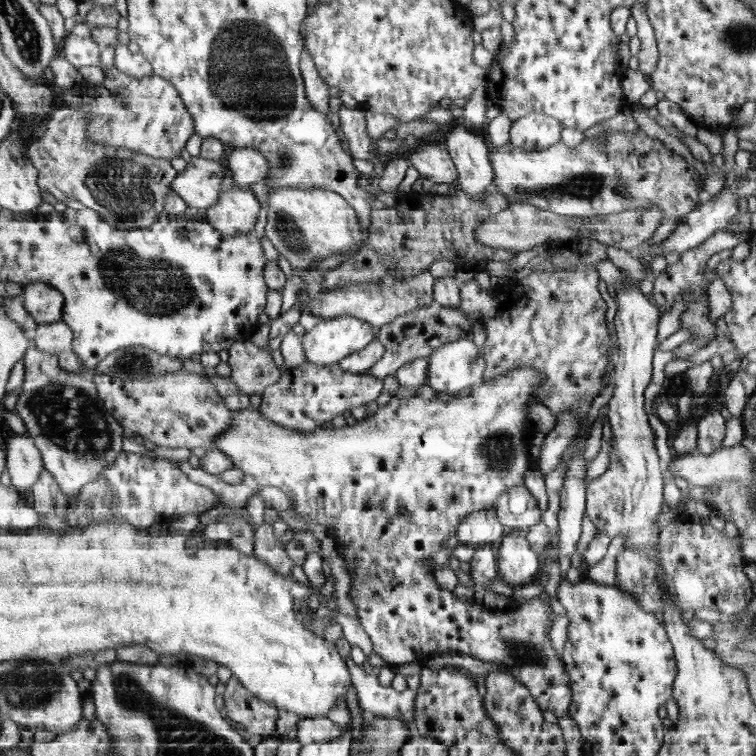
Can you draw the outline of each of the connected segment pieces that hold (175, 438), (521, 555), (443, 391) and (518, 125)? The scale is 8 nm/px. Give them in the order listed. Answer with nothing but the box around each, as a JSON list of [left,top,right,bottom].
[[91,370,235,450],[497,528,543,584],[423,340,487,398],[511,112,565,152]]

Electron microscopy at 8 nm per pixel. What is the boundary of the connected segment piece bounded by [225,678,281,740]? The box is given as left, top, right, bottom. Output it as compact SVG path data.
M231 678L225 702L227 702L227 718L245 728L249 734L259 736L263 740L277 738L281 710L273 704L263 702L259 696L247 690L237 678Z

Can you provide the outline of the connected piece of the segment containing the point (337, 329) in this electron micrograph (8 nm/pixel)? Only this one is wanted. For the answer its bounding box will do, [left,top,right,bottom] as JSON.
[303,318,375,366]

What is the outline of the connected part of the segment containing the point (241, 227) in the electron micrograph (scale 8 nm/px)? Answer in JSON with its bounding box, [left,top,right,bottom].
[207,186,261,236]

